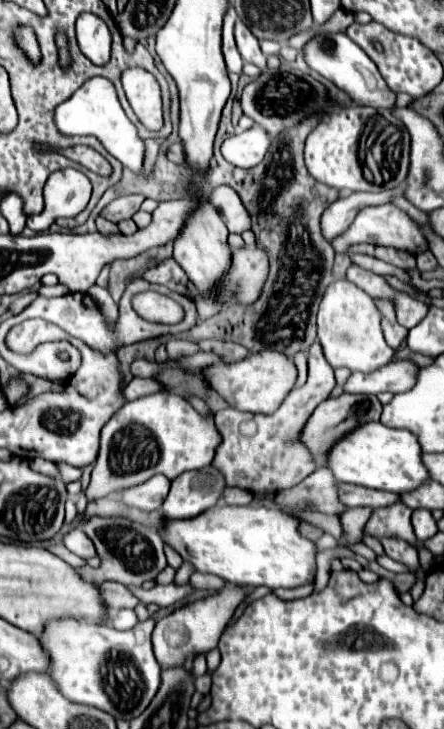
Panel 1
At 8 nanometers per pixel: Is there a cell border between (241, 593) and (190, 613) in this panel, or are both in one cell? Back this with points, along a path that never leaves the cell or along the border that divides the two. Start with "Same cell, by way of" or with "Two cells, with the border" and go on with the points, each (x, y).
Same cell, by way of (191, 621)

